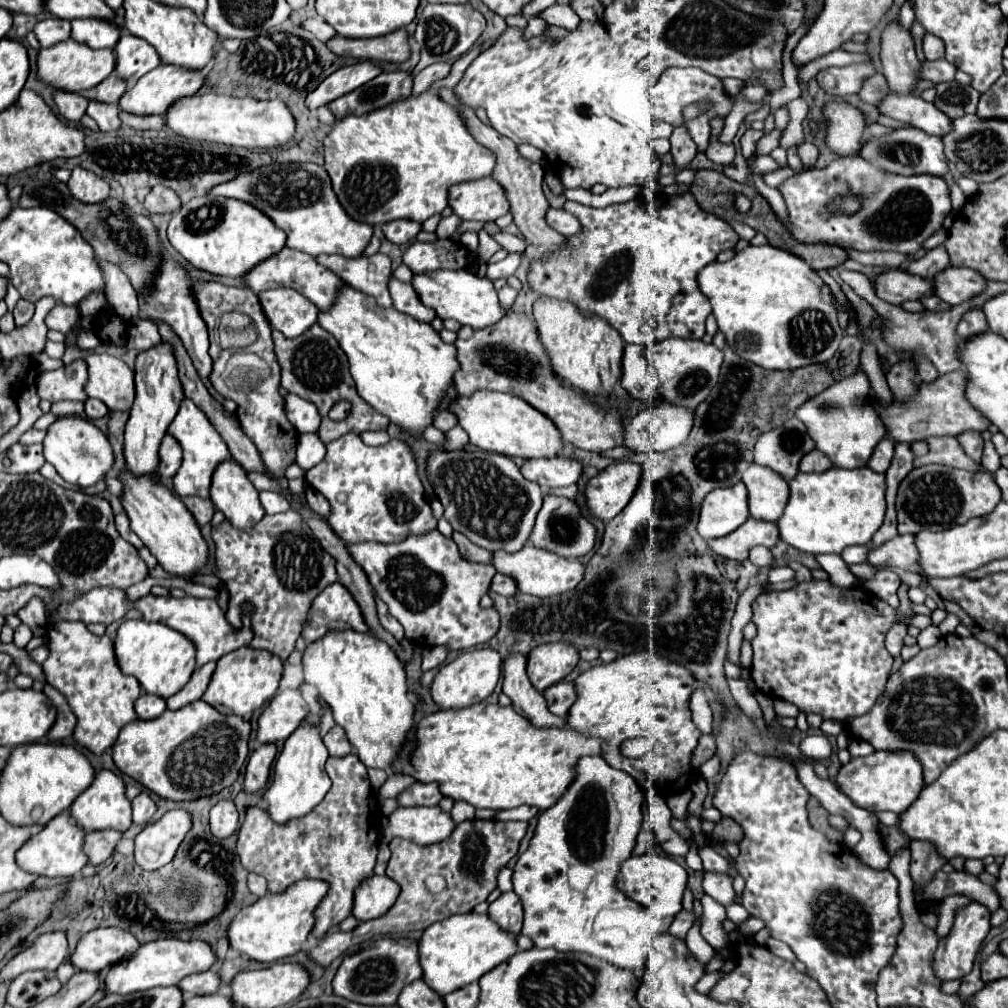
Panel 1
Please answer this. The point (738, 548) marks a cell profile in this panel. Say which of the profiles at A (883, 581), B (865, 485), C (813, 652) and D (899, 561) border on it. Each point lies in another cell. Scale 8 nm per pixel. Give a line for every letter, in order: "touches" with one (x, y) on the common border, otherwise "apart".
A: apart
B: touches (777, 530)
C: apart
D: apart

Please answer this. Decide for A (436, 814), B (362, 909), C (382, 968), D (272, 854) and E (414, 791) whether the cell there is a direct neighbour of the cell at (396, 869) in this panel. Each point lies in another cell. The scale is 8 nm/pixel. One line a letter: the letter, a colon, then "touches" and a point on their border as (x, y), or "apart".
A: touches (421, 844)
B: touches (394, 901)
C: touches (378, 937)
D: touches (326, 933)
E: apart

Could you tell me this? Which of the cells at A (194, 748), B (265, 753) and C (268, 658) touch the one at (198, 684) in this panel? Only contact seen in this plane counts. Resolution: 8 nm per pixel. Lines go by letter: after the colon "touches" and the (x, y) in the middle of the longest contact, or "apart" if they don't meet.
A: touches (184, 705)
B: apart
C: touches (209, 681)

